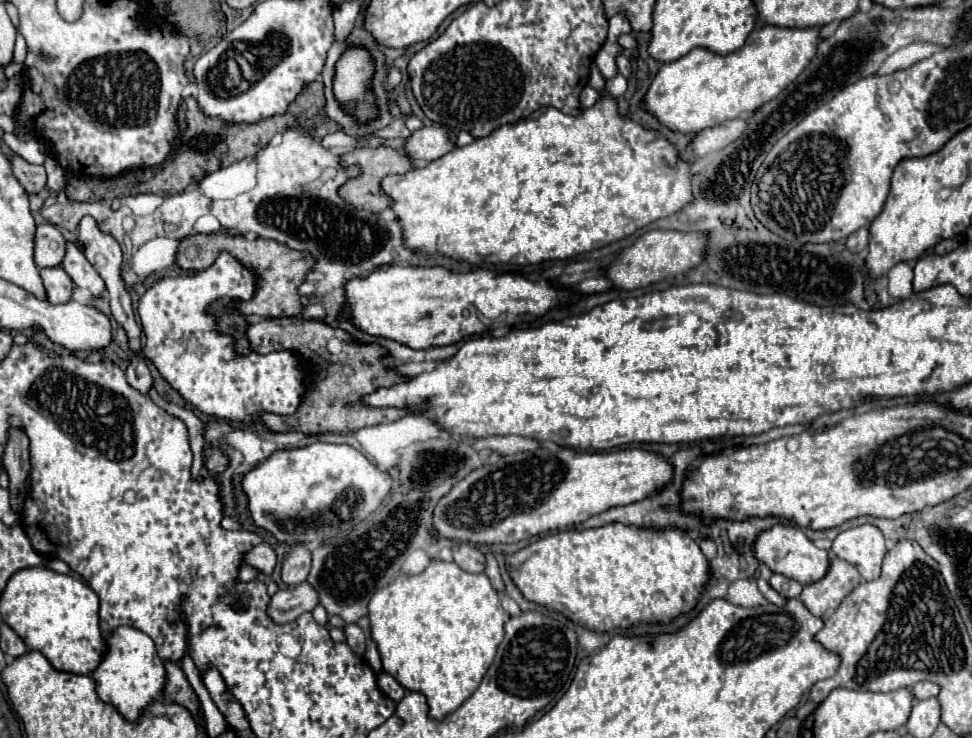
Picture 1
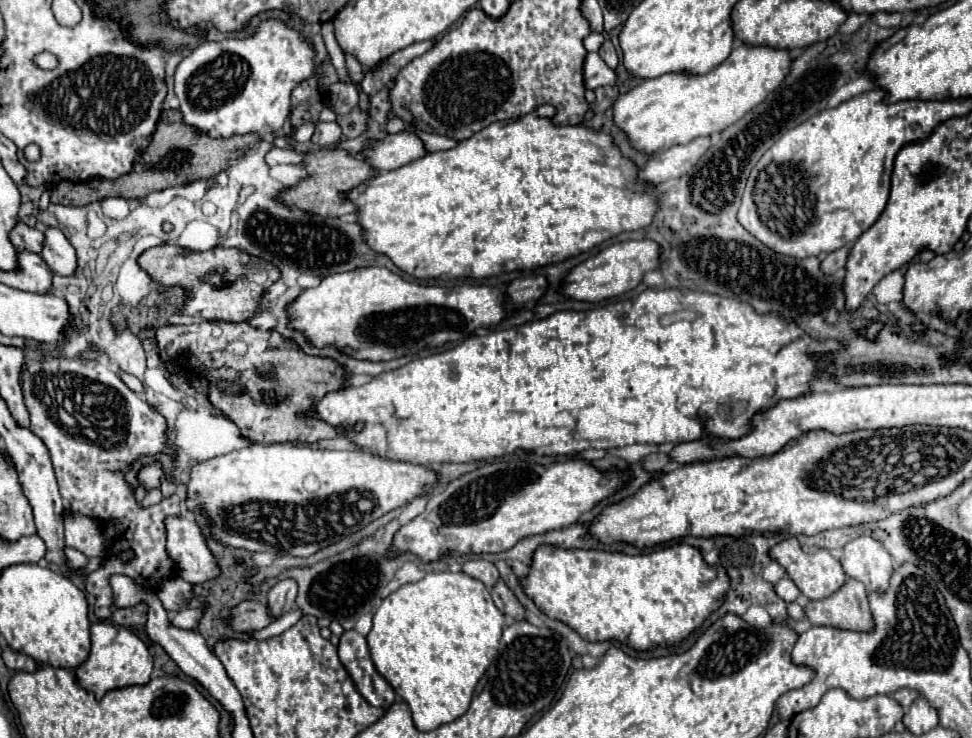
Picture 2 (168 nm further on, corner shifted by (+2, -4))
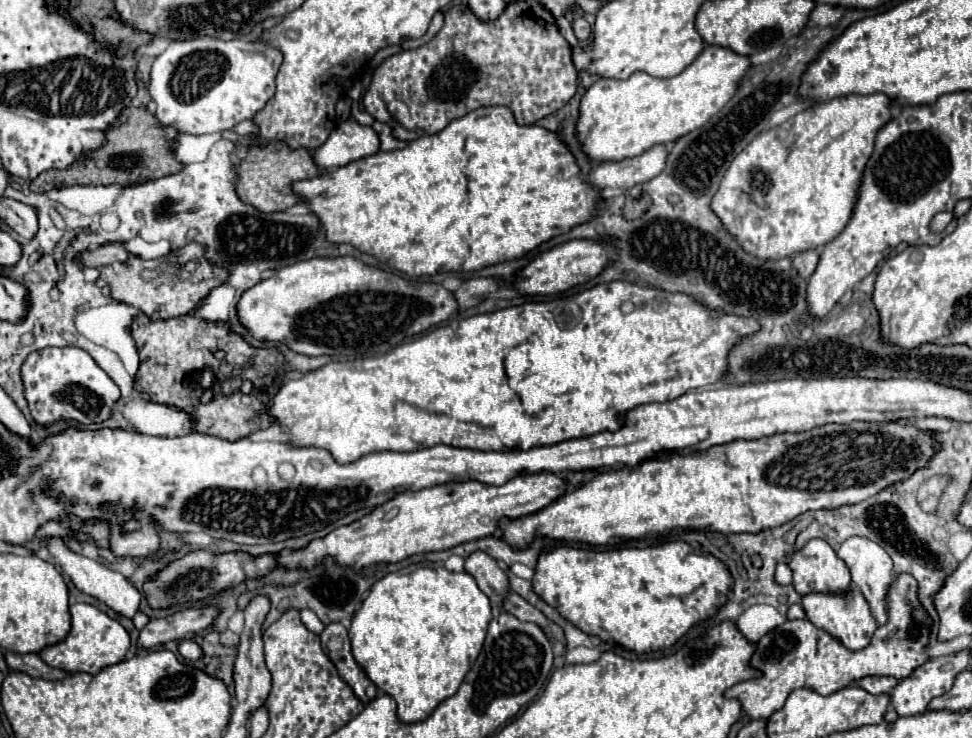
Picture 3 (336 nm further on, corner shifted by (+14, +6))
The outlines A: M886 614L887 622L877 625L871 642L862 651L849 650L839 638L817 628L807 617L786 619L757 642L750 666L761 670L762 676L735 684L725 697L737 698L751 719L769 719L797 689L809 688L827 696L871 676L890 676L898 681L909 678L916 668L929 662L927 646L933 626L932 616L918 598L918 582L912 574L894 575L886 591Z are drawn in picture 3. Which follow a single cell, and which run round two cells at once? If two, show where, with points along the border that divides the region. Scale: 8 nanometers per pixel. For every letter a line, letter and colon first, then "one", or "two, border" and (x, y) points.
A: one

